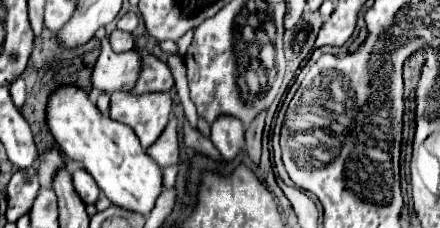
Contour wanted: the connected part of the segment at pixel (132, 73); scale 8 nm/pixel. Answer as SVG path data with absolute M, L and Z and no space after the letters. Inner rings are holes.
M108 37L102 39L102 53L92 71L94 89L114 93L114 91L130 91L140 75L144 57L138 47L116 53L112 51Z

